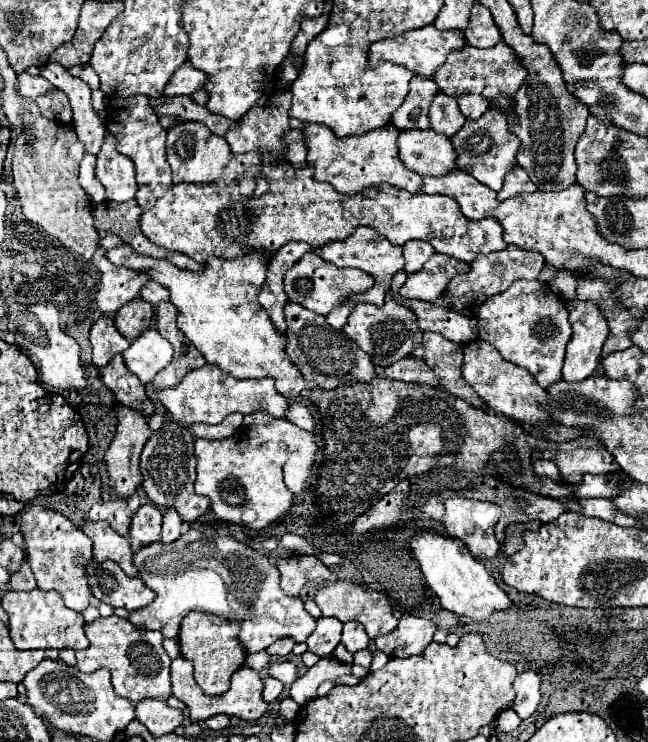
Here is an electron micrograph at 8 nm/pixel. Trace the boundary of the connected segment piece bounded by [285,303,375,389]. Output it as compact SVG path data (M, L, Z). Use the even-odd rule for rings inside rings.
M295 303L285 305L287 319L287 355L299 367L303 377L317 387L333 389L337 385L349 381L369 383L375 377L375 367L365 351L361 351L347 335L339 335L331 327L327 327L323 315L315 315L305 307L297 307Z

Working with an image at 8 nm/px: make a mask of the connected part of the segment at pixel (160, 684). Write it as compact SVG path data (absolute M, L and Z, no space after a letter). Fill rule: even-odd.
M111 615L111 617L99 617L95 621L85 623L85 635L89 639L89 647L83 651L77 651L79 671L91 673L95 669L107 667L111 671L115 693L133 703L147 697L165 701L171 695L171 681L169 681L171 659L163 649L161 631L137 627L127 619Z

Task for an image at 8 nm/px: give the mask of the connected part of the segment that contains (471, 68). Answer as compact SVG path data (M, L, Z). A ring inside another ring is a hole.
M499 41L491 49L473 49L471 45L465 45L461 51L453 51L447 57L447 63L443 63L433 73L433 81L447 95L455 97L461 93L477 93L489 99L493 99L497 93L515 95L525 77L527 77L527 69L523 67L523 63L519 63L515 51L511 51L511 47L503 41Z

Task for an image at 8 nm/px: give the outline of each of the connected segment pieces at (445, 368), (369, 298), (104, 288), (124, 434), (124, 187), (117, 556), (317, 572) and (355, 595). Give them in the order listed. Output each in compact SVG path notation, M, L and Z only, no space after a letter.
M429 331L429 333L423 333L423 343L415 347L415 351L411 351L411 357L423 359L435 371L435 375L439 375L439 385L447 393L459 399L465 399L473 407L481 407L481 411L491 411L489 407L483 407L479 395L471 391L471 385L465 383L461 375L463 347L459 343Z
M357 227L345 241L335 241L335 243L325 243L319 251L317 251L325 261L333 263L333 265L341 265L341 267L357 267L363 269L365 273L373 275L375 285L365 291L363 295L351 295L351 299L347 299L345 303L341 303L339 307L335 307L335 311L331 311L331 315L327 315L327 323L341 331L349 319L349 313L355 309L355 303L375 303L375 305L383 305L385 295L391 289L391 281L393 275L397 271L403 269L403 247L399 245L391 245L387 239L383 239L381 235L377 235L377 231L373 231L371 227Z
M99 231L99 247L95 249L93 265L101 271L101 287L95 299L95 307L101 311L101 315L115 315L125 303L139 295L143 283L151 281L147 273L129 267L117 267L107 259L107 253L121 245L123 241L117 235Z
M117 403L117 429L115 429L115 437L109 445L109 451L105 453L105 463L109 469L109 477L111 477L111 487L117 495L133 495L137 485L141 483L141 471L139 471L139 455L147 443L147 439L151 437L151 427L147 425L147 417L141 415L141 411L135 411L133 407L125 407Z
M107 131L103 147L97 155L95 177L105 187L105 197L111 201L129 201L135 199L137 183L135 183L135 167L131 159L119 155L115 151L115 135Z
M87 521L83 527L83 533L89 535L89 539L93 541L93 555L99 561L111 559L115 561L129 577L135 577L137 571L133 567L133 551L129 547L129 541L121 535L115 535L115 531L111 531L111 527L107 527L107 523L103 521Z
M307 555L281 557L277 559L277 569L281 573L281 589L291 597L299 597L299 591L307 581L337 579L337 575L329 573L329 569L317 557L307 557Z
M335 581L335 583L327 583L327 585L321 585L315 593L315 603L319 605L319 609L323 611L323 615L327 617L337 617L339 621L359 621L363 623L367 635L371 639L375 639L377 635L383 635L383 633L389 633L397 627L397 617L393 613L393 607L389 605L387 597L379 591L373 591L365 585L357 585L357 583L351 583L351 581Z

